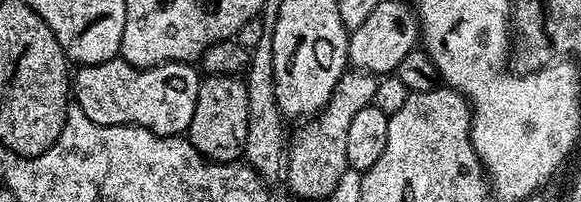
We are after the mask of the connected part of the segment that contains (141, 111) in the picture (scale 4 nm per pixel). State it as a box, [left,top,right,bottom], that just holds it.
[73,58,200,136]

